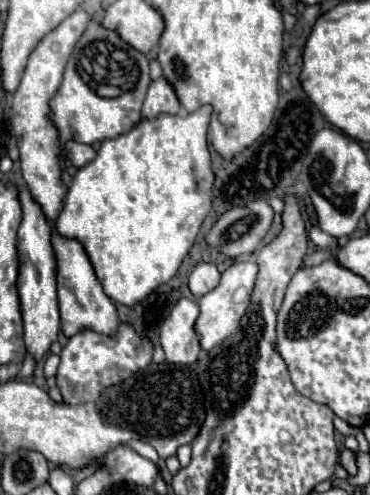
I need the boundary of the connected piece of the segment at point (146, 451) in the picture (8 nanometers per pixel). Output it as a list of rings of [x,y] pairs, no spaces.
[[[130,440],[128,444],[132,449],[134,446],[134,450],[141,456],[152,460],[156,465],[158,464],[159,455],[150,444],[147,444],[147,442],[141,442],[141,440]]]

